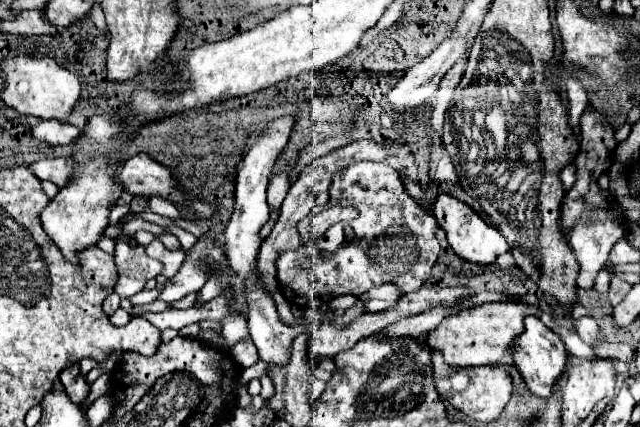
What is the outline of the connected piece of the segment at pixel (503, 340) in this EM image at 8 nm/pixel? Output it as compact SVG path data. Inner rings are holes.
M510 301L482 303L478 307L464 309L456 315L446 317L434 331L428 331L424 335L424 343L432 351L440 351L444 361L454 367L510 363L510 355L506 355L506 347L510 345L510 339L514 339L514 335L522 331L526 311L534 311L534 315L538 315L538 309L532 305L510 303Z

